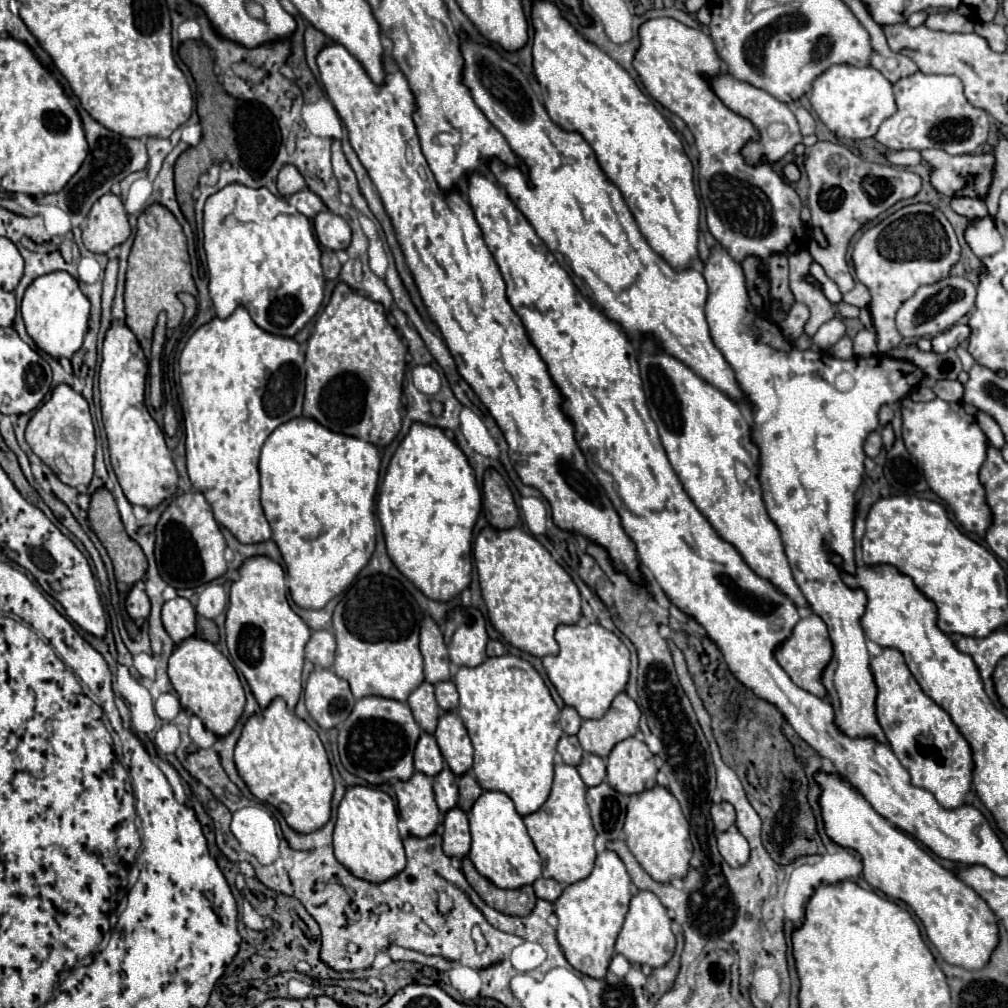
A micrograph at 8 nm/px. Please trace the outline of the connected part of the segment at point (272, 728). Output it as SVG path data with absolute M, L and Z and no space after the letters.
M274 698L268 708L246 720L234 750L234 762L250 792L260 802L268 802L278 808L290 828L308 834L330 820L334 778L328 754L318 732L292 714L282 698Z

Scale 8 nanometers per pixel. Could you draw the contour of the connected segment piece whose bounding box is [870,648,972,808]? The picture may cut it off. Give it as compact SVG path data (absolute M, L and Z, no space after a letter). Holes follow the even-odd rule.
M884 648L880 656L872 658L870 668L878 686L878 722L892 752L908 770L912 784L930 790L944 808L962 806L972 782L972 752L968 742L950 716L922 692L898 650ZM922 750L930 752L924 754Z

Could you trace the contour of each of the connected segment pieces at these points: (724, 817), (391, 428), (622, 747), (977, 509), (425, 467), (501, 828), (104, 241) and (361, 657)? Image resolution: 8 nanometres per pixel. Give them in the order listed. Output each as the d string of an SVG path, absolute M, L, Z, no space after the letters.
M728 802L714 804L712 806L712 820L714 820L716 830L720 830L720 832L728 830L736 822L736 810L734 810L734 806L728 804Z
M338 282L334 292L332 292L332 298L328 302L328 306L324 308L324 312L318 316L316 320L316 326L314 326L314 334L308 338L308 348L305 352L305 369L306 369L306 386L304 395L304 416L308 418L314 418L316 422L320 422L322 426L334 430L334 432L340 432L340 434L350 434L350 436L356 436L356 438L362 438L364 442L370 442L370 444L376 444L376 446L386 446L390 444L396 434L400 432L400 426L402 426L402 412L404 412L404 406L402 406L402 380L404 380L404 368L406 368L406 344L400 340L398 332L388 324L386 320L386 310L380 302L374 302L362 294L358 294L356 290L352 290L346 282Z
M626 738L618 742L608 756L606 782L622 794L636 794L650 786L656 786L656 762L654 754L642 740Z
M910 398L902 400L902 440L906 442L906 450L916 458L918 464L922 464L924 478L928 480L930 488L952 508L956 520L962 524L966 532L974 532L980 538L986 536L988 528L994 522L992 510L986 502L986 490L980 482L980 468L986 462L986 450L988 450L988 438L980 430L974 414L970 414L964 404L960 402L944 402L940 398L934 398L930 402L912 402Z
M414 422L388 464L378 494L378 520L386 538L388 556L398 566L398 570L428 598L446 602L468 588L472 572L472 528L481 510L481 489L476 484L468 458L458 448L458 444L438 426Z
M494 790L482 792L480 798L474 802L472 810L468 812L468 818L470 818L470 834L472 834L472 848L468 858L474 862L476 870L484 878L488 878L498 888L514 890L532 884L536 878L542 876L540 856L510 796Z
M108 192L94 202L86 228L82 230L82 242L90 252L106 254L110 248L122 244L130 236L128 214L120 196Z
M386 574L356 578L334 608L334 636L338 642L332 670L350 682L356 698L386 694L406 702L410 692L424 682L418 632L422 610L400 580Z

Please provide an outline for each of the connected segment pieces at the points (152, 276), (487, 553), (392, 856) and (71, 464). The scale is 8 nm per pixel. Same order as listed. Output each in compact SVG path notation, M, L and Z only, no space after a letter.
M156 202L138 216L138 232L128 258L126 292L124 292L126 324L136 334L146 356L150 354L152 330L158 314L164 310L164 304L174 300L180 292L190 292L192 296L198 296L190 274L186 236L174 214L166 206Z
M486 526L474 541L474 562L482 596L492 626L516 648L534 656L556 654L554 630L558 624L576 624L580 612L580 592L568 572L552 554L522 526L498 530Z
M348 786L338 806L334 828L334 854L354 876L368 882L384 882L406 866L402 838L398 834L398 814L394 800L376 786Z
M58 384L50 400L42 404L42 408L32 414L26 426L26 442L32 452L52 468L52 472L68 486L88 486L94 474L94 452L96 452L96 436L94 424L90 416L90 406L82 394L78 394L68 384Z

